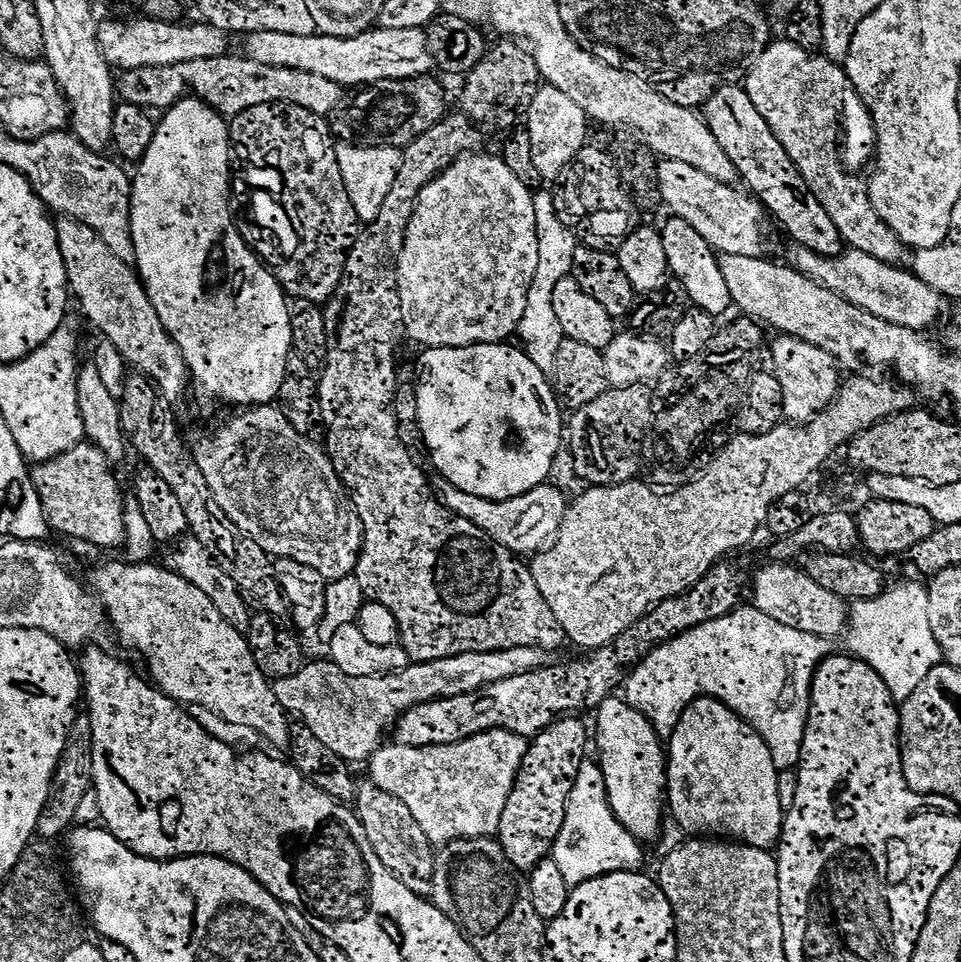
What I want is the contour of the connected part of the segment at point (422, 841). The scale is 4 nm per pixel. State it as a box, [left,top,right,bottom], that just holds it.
[354,778,436,897]

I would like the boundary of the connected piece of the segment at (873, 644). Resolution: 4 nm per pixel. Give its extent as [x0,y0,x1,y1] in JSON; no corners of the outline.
[844,582,943,693]

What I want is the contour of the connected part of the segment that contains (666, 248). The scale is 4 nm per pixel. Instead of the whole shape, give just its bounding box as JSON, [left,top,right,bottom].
[660,218,732,318]

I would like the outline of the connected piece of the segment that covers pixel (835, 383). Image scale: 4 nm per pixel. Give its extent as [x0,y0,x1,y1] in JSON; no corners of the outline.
[772,335,842,424]

